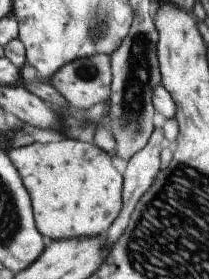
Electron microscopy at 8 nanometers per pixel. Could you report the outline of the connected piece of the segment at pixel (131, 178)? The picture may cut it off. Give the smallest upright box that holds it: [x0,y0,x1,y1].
[104,128,166,250]

